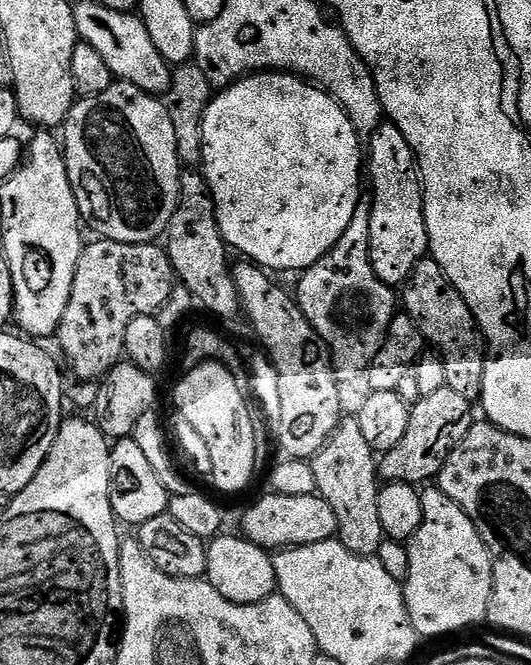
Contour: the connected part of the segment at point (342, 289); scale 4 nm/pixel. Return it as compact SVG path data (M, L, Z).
M361 198L354 210L354 218L350 218L350 226L346 226L346 234L338 238L338 242L314 266L305 268L299 277L300 285L294 288L296 303L300 305L302 314L310 322L310 326L324 339L324 345L331 352L333 361L345 360L356 368L367 369L372 359L378 354L392 319L398 314L398 296L393 285L382 282L378 274L374 274L374 266L370 262L370 214L372 201Z

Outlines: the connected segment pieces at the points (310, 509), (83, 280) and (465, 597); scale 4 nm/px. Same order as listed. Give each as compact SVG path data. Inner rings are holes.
M319 494L306 498L267 495L245 514L242 529L246 539L257 544L259 548L269 550L301 548L303 544L326 542L337 535L338 518L334 518L330 502L326 502Z
M96 238L93 244L85 243L80 250L78 270L74 270L74 286L70 290L70 302L66 302L66 314L62 314L60 329L55 339L60 340L60 348L72 367L72 372L80 382L100 382L115 364L124 356L126 326L139 316L156 316L167 306L172 289L178 284L176 271L167 251L159 243L123 244L113 240Z
M428 486L422 492L422 526L407 541L410 554L410 574L403 581L404 601L417 637L444 636L447 632L460 632L471 624L484 624L492 601L492 555L482 542L474 522L438 486Z

